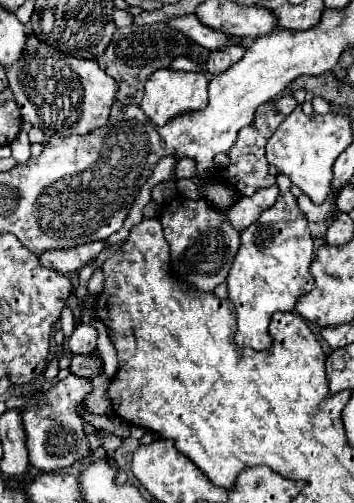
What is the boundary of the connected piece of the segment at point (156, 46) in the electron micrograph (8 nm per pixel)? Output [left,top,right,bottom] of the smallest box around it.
[97,22,189,104]

